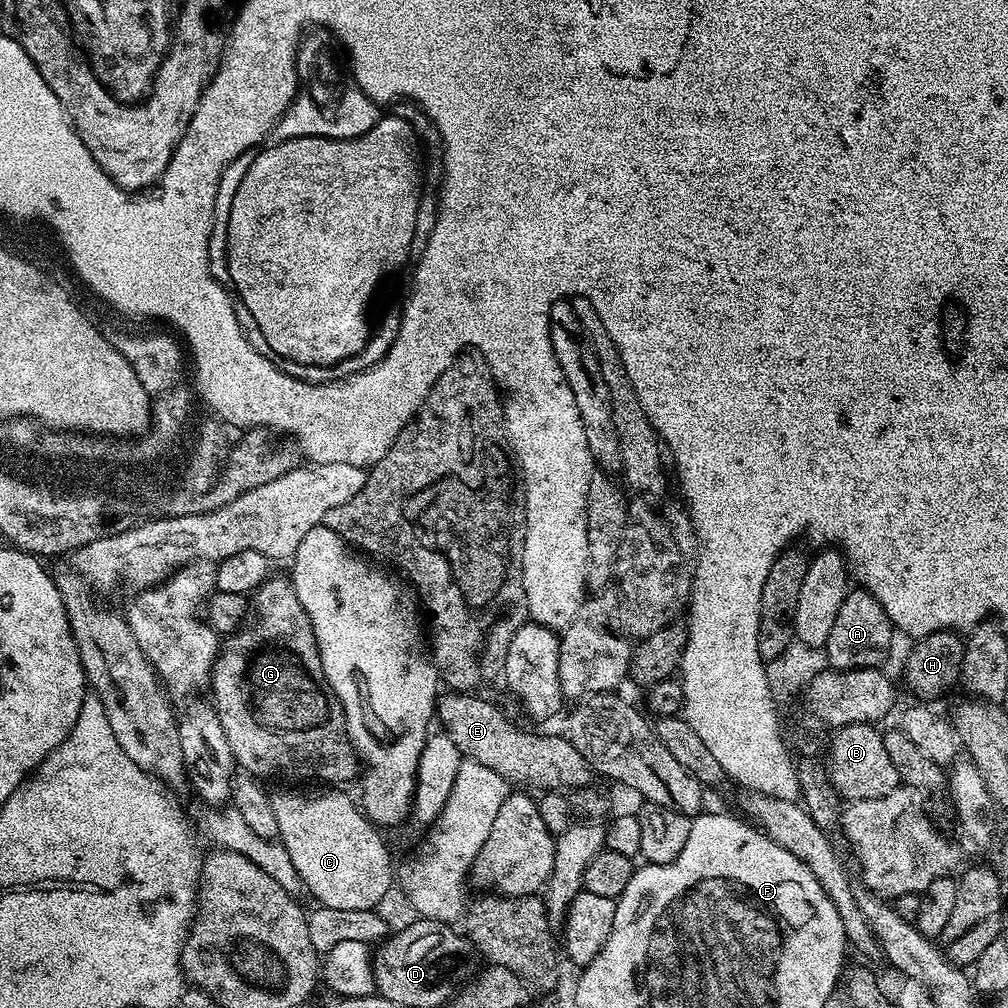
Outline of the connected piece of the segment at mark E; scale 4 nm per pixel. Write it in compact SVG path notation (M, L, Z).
M451 690L445 693L445 696L443 693L439 697L434 712L438 717L438 724L440 720L441 726L444 727L441 728L443 735L448 736L450 742L454 742L454 746L458 746L461 757L494 770L494 774L502 774L502 778L512 786L540 788L539 790L567 790L586 788L593 783L594 773L588 759L568 741L567 735L539 736L536 732L523 732L522 729L506 720L490 701L483 700L480 694L461 694Z

